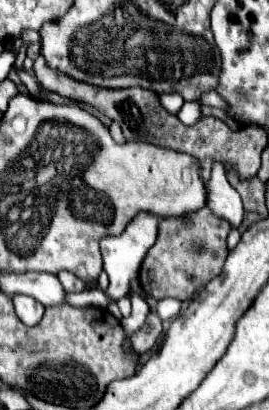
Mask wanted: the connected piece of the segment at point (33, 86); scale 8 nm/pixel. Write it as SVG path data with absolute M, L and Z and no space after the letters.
M18 69L17 72L22 83L26 86L29 93L38 100L41 100L40 86L36 79L24 69Z

